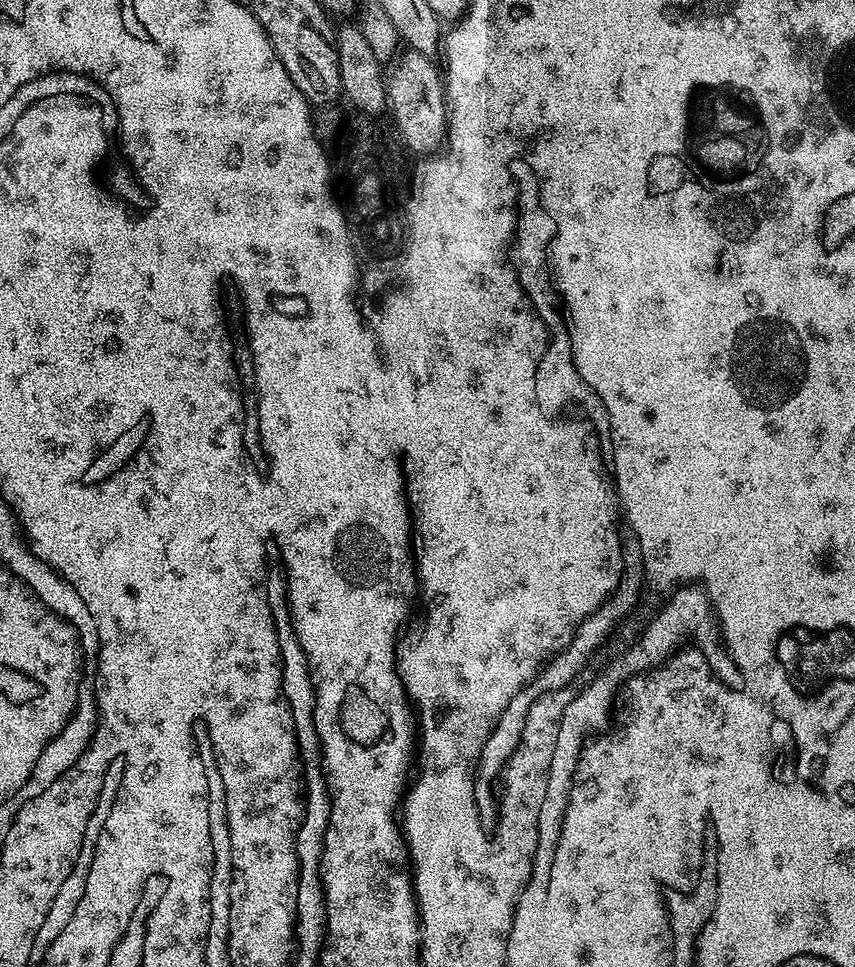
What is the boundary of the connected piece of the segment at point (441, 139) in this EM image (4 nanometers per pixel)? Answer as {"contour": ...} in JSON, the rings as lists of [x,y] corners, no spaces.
{"contour":[[[404,50],[391,61],[386,72],[387,111],[392,112],[391,123],[403,128],[407,151],[416,154],[435,154],[441,151],[448,134],[448,103],[444,94],[441,71],[427,56]]]}

